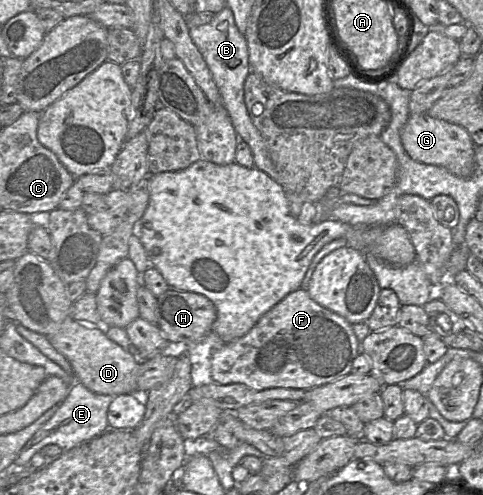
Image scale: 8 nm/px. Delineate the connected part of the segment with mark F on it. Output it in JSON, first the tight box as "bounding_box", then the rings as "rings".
{"bounding_box":[211,289,361,390],"rings":[[[306,289],[289,293],[266,312],[244,336],[223,344],[212,355],[211,376],[220,385],[244,384],[254,390],[291,388],[309,390],[351,373],[353,360],[361,351],[352,324],[316,303]]]}

